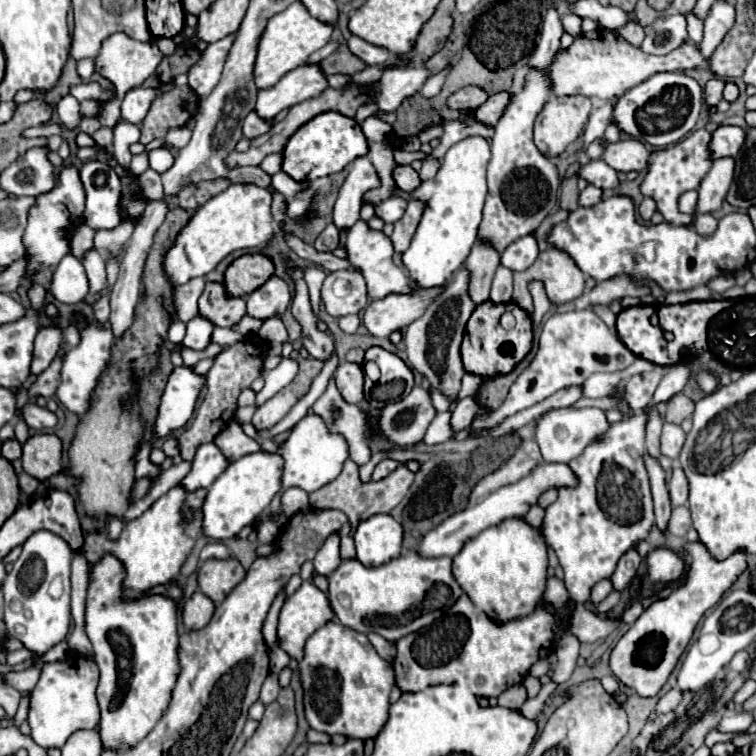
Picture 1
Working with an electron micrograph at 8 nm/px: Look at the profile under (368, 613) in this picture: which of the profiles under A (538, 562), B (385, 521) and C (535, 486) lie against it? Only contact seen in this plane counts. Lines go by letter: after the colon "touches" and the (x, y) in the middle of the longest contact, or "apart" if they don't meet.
A: touches (455, 577)
B: touches (377, 565)
C: touches (431, 557)

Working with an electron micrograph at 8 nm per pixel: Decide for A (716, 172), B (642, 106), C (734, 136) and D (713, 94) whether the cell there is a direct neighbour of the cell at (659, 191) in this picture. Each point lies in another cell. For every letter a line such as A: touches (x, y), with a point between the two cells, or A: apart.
A: touches (704, 175)
B: touches (677, 141)
C: touches (707, 148)
D: apart

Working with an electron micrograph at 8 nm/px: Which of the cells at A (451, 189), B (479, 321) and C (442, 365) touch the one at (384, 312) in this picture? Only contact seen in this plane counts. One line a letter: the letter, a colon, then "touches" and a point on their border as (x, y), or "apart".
A: touches (425, 287)
B: apart
C: touches (427, 307)

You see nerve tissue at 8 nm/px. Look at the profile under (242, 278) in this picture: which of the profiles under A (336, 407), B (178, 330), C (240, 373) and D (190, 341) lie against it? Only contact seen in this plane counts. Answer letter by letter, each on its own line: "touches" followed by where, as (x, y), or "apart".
A: apart
B: apart
C: apart
D: apart

